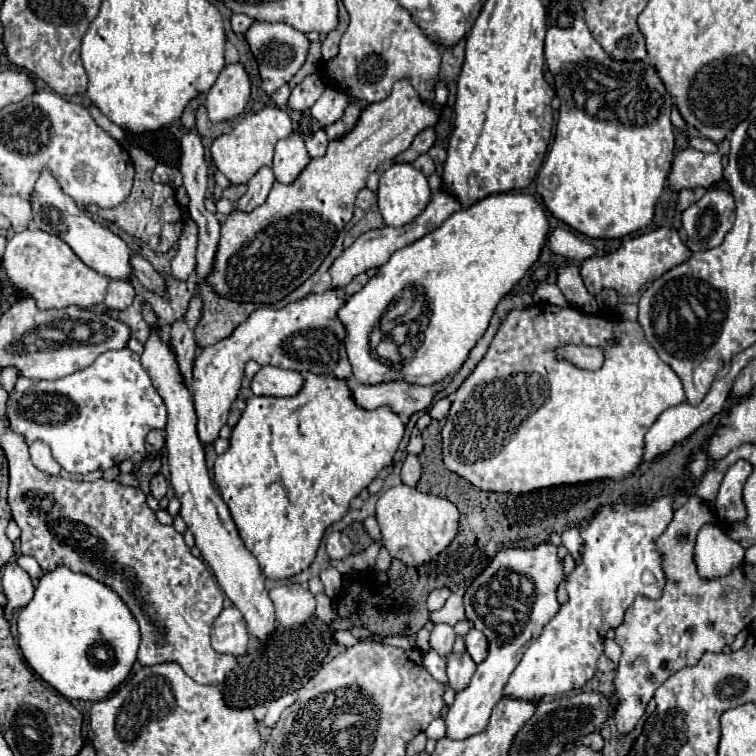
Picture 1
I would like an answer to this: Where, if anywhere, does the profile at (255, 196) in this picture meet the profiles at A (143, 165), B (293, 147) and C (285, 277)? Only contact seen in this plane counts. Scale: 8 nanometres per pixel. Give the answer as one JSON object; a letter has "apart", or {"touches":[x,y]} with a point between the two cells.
{"A":"apart","B":{"touches":[274,174]},"C":{"touches":[256,206]}}

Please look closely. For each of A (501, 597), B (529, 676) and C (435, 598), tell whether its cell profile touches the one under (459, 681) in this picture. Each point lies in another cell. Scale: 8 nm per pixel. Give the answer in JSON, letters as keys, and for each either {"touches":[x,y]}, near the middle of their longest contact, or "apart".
{"A":{"touches":[469,681]},"B":"apart","C":"apart"}

